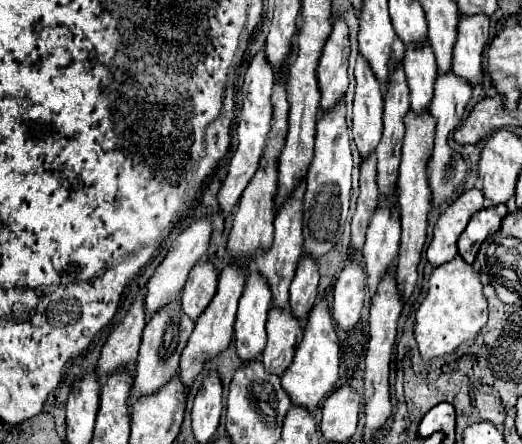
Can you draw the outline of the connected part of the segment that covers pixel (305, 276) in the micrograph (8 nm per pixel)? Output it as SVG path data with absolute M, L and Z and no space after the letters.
M302 255L296 267L294 281L290 285L290 309L298 319L308 317L308 309L316 301L318 293L318 263L310 255Z

